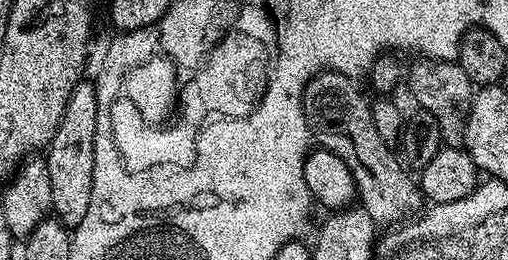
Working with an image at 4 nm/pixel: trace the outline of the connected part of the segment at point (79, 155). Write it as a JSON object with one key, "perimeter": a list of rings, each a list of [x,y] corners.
{"perimeter":[[[79,82],[68,98],[64,118],[60,118],[60,126],[44,152],[48,178],[52,178],[52,212],[56,219],[70,230],[84,222],[84,214],[88,214],[88,206],[92,203],[97,113],[97,87],[93,83]]]}

